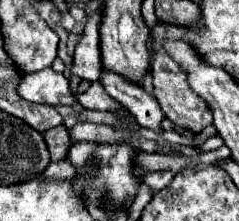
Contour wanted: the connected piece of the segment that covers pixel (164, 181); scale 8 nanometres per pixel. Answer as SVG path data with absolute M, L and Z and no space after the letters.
M151 172L151 174L147 174L143 178L143 182L151 188L153 194L159 192L161 188L167 188L171 184L171 180L173 180L173 174L171 172Z

